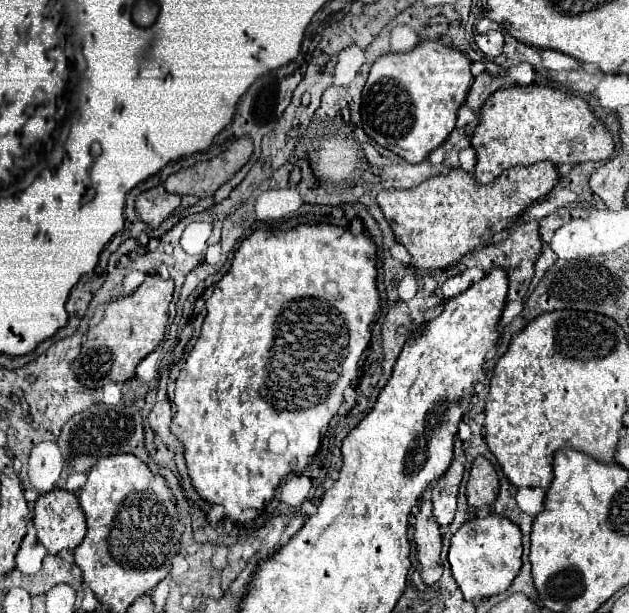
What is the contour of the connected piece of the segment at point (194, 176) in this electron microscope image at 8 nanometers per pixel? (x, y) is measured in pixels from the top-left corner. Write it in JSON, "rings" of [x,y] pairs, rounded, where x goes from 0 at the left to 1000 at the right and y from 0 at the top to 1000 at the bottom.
{"rings":[[[386,222],[374,228],[358,248],[348,254],[316,264],[304,274],[294,274],[281,284],[272,284],[259,303],[269,316],[304,316],[313,323],[339,320],[348,303],[355,303],[361,294],[374,287],[374,281],[396,261],[402,251],[402,232],[396,222]]]}

